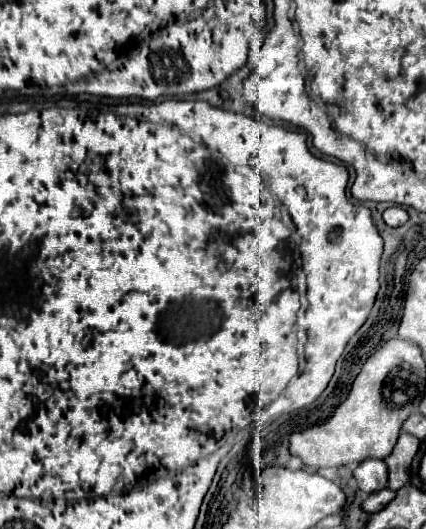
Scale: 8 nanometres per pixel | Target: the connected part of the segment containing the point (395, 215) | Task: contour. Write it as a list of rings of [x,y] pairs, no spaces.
[[[389,207],[385,213],[383,213],[383,221],[389,225],[389,227],[399,227],[403,225],[405,221],[409,219],[407,211],[403,207]]]

